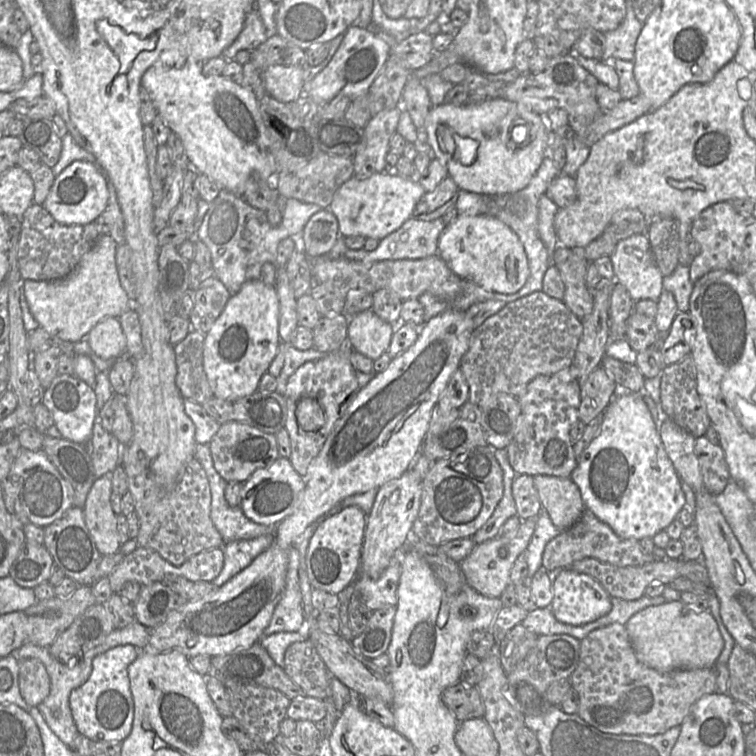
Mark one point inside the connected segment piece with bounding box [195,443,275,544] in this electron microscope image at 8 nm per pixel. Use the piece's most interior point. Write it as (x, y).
(232, 524)

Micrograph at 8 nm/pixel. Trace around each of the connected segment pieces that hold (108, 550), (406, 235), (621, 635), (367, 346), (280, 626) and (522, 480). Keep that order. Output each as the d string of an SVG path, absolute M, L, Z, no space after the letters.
M111 473L97 478L82 509L87 529L102 556L118 552L121 546L116 530L116 514L110 503L112 492Z
M410 218L399 229L381 239L375 250L348 249L344 244L345 237L339 236L336 245L330 250L329 255L332 258L343 257L353 261L367 263L383 260L423 259L438 254L438 241L446 227L442 218L437 218L433 221L422 221Z
M613 623L591 631L580 641L579 661L570 682L579 695L578 714L590 725L608 734L653 736L681 726L697 700L716 692L716 669L708 667L669 673L651 669L637 659L625 625Z
M366 310L349 317L347 341L355 351L374 361L387 352L395 326L379 318L373 310Z
M299 552L294 557L294 569L286 577L283 595L276 605L271 621L263 631L263 636L278 632L303 632L305 616L303 597L299 581Z
M517 475L512 483L512 496L515 501L517 514L522 520L537 517L542 510L533 476Z

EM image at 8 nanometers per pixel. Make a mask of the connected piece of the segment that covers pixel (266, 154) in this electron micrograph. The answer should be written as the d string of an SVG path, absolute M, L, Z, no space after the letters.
M188 57L183 67L175 68L158 60L141 79L141 88L152 99L158 116L181 138L189 159L187 170L208 176L240 197L249 181L272 184L276 164L269 151L269 133L258 99L223 75L205 75L203 63Z

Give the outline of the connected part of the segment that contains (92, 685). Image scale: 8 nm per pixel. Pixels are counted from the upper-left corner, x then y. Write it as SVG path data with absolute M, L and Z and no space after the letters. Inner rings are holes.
M126 644L116 646L93 658L87 681L74 689L69 705L78 732L94 741L122 741L130 733L134 704L130 690L128 666L138 657L139 649Z

